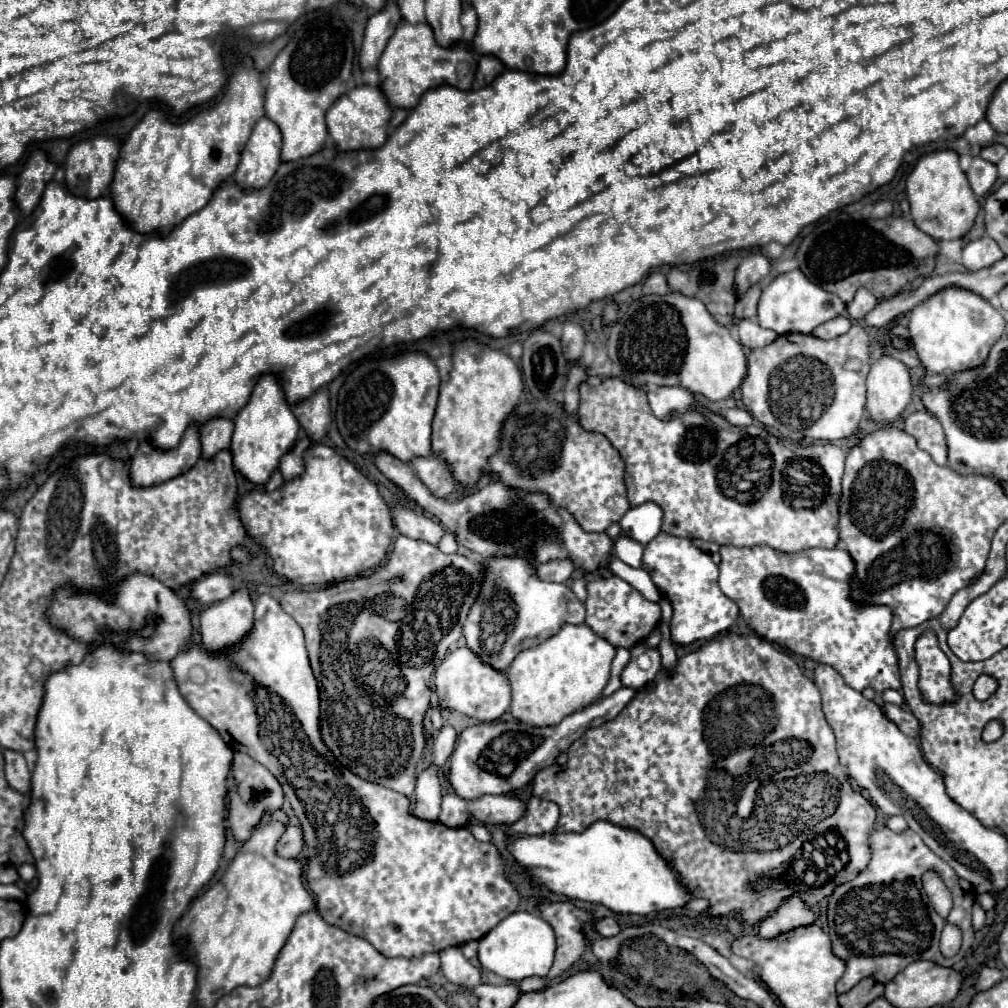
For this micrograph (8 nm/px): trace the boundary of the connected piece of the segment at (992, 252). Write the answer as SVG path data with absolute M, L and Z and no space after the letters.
M981 236L981 238L971 240L971 242L965 244L965 248L963 248L963 266L969 272L975 272L975 270L981 270L981 268L987 268L987 266L995 264L1003 256L1005 254L1001 252L999 244L993 238Z

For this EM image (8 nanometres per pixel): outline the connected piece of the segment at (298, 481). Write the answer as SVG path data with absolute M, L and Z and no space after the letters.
M311 444L303 454L303 464L305 472L293 480L287 480L281 488L273 492L253 488L235 500L241 524L251 540L267 550L273 560L275 574L301 586L323 586L355 578L361 572L377 568L389 552L395 530L391 510L381 498L377 486L327 444Z

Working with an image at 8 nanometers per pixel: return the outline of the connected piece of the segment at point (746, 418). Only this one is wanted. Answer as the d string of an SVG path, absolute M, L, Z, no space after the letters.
M731 408L725 412L725 418L731 422L731 424L737 424L737 426L749 426L753 422L751 414L745 410L745 408Z

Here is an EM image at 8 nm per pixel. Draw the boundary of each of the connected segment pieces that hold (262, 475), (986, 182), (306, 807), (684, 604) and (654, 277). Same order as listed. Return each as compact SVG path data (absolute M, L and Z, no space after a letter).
M263 374L253 388L249 402L235 416L235 432L231 442L233 464L253 484L265 484L273 470L279 468L279 460L295 444L299 436L299 422L285 400L285 392L275 374Z
M977 156L977 158L973 158L971 168L967 170L967 178L969 178L973 192L977 196L985 196L997 180L997 168L993 162L987 162Z
M261 594L255 600L255 622L253 628L249 630L249 634L235 646L223 648L219 652L209 652L205 650L201 644L189 644L183 652L179 652L173 660L171 666L175 670L175 680L177 686L183 694L183 698L189 702L189 706L201 716L205 718L219 734L221 738L239 752L249 754L253 760L257 760L259 764L267 766L275 778L281 782L285 796L291 800L291 806L295 810L295 814L301 820L303 832L305 832L305 842L307 842L307 854L309 854L309 868L307 868L307 882L309 888L315 892L315 902L317 902L317 910L321 912L323 920L329 924L335 924L355 936L365 938L377 952L381 952L383 956L403 956L403 958L419 958L423 954L429 952L441 952L449 946L463 946L469 940L479 940L483 938L487 932L491 932L503 918L507 918L509 914L513 914L519 906L519 892L511 886L511 882L505 878L503 872L503 858L499 856L499 852L495 850L493 844L481 844L479 840L475 840L471 836L471 832L467 828L445 828L439 822L427 822L427 820L417 820L415 816L409 814L409 798L401 792L389 790L385 786L379 784L369 784L357 776L353 776L353 772L349 772L347 768L341 768L335 760L333 754L325 748L325 744L321 744L321 734L319 734L319 688L317 688L317 680L313 676L313 670L309 666L309 658L307 658L307 648L305 648L305 638L303 638L303 630L301 626L281 608L281 604L269 596L269 594Z
M661 532L657 538L653 538L645 546L643 570L647 570L651 574L651 580L657 586L657 590L661 594L665 594L673 606L673 616L671 616L671 640L673 640L673 644L689 646L697 640L711 640L713 636L725 632L739 616L737 604L731 598L727 598L721 592L721 588L717 586L717 574L719 574L717 564L711 560L711 556L707 552L693 546L693 542L689 538L677 538L677 536Z
M651 272L647 276L647 280L643 282L643 292L645 294L665 294L665 292L669 292L667 278L661 272Z

